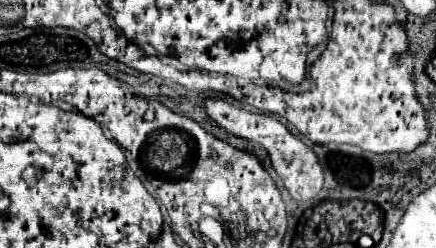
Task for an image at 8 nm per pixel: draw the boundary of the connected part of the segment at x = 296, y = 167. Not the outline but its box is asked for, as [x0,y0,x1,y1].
[204,97,324,201]

